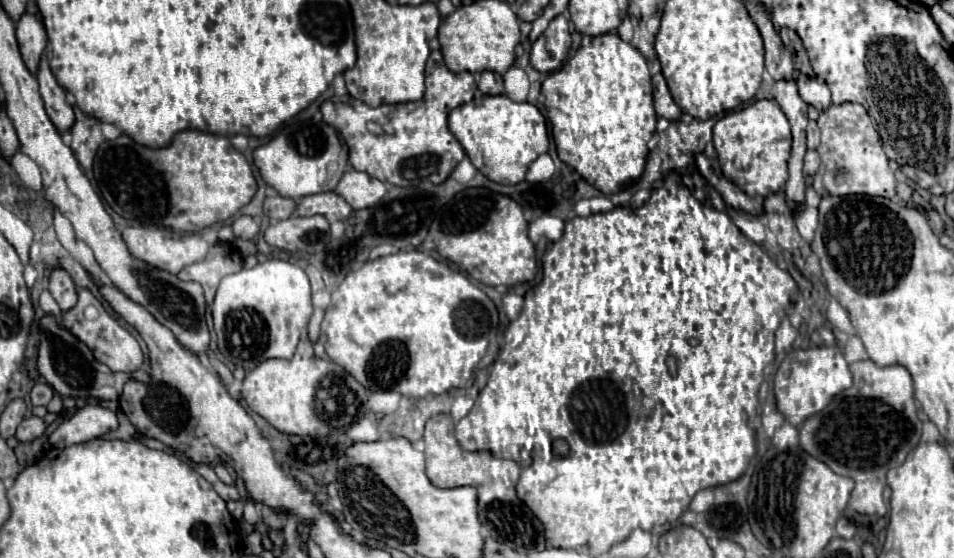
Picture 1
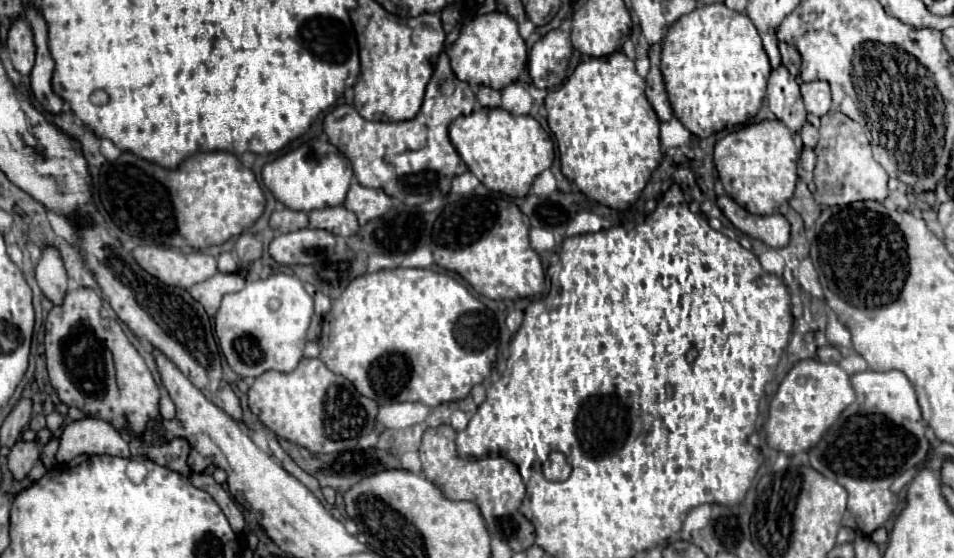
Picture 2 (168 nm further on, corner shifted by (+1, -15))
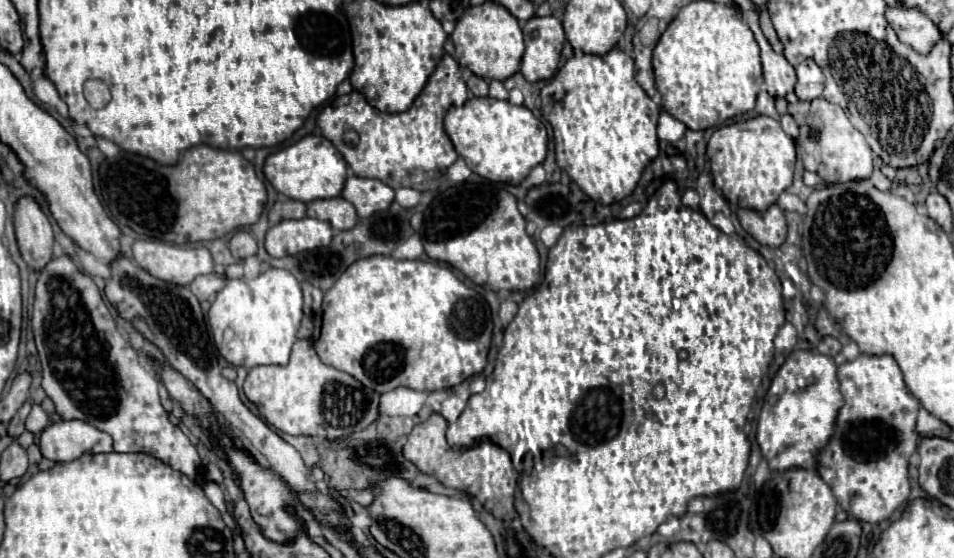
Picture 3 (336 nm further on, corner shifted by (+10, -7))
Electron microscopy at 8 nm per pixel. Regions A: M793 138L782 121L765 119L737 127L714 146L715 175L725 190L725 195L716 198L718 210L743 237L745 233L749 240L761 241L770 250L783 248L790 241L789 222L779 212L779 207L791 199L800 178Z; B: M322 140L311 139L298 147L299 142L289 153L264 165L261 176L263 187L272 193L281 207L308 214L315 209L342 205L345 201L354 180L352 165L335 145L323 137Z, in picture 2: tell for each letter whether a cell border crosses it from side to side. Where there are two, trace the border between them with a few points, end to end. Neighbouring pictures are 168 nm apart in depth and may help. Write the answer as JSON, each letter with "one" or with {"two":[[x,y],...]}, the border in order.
{"A":{"two":[[725,194],[754,214],[770,215],[775,211],[778,212]]},"B":"one"}

